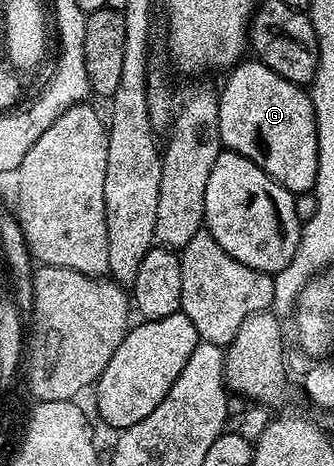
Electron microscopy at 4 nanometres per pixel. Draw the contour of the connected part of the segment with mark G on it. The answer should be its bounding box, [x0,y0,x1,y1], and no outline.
[219,60,318,195]

